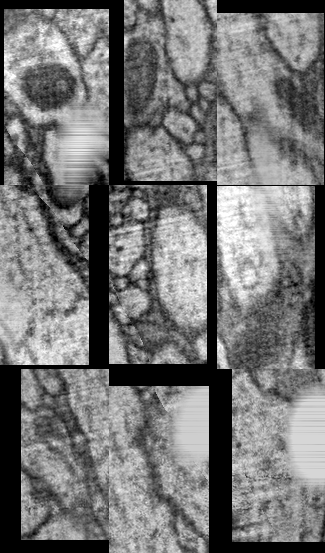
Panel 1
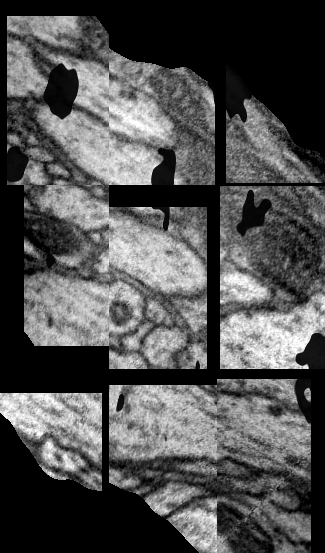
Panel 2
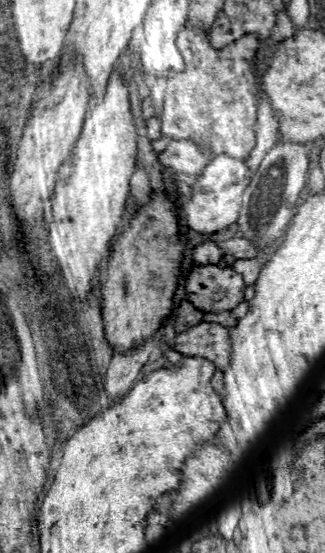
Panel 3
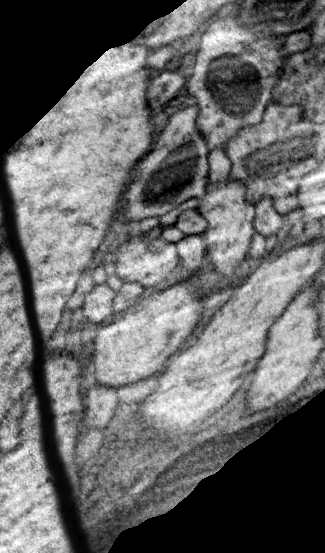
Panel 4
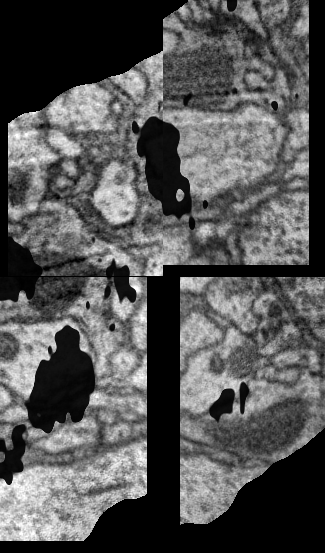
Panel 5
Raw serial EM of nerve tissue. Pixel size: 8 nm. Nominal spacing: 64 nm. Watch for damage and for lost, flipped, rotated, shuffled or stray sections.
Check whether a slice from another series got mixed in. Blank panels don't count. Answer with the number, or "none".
5

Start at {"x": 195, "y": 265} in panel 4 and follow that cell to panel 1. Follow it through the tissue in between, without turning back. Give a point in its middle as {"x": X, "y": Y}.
{"x": 136, "y": 208}

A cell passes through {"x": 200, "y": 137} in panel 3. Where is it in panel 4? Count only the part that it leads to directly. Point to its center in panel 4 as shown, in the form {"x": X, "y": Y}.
{"x": 268, "y": 160}

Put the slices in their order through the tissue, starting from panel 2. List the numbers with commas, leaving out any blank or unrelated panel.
2, 3, 1, 4

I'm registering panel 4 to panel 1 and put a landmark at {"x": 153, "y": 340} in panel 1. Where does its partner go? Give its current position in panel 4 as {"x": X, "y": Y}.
{"x": 77, "y": 339}

